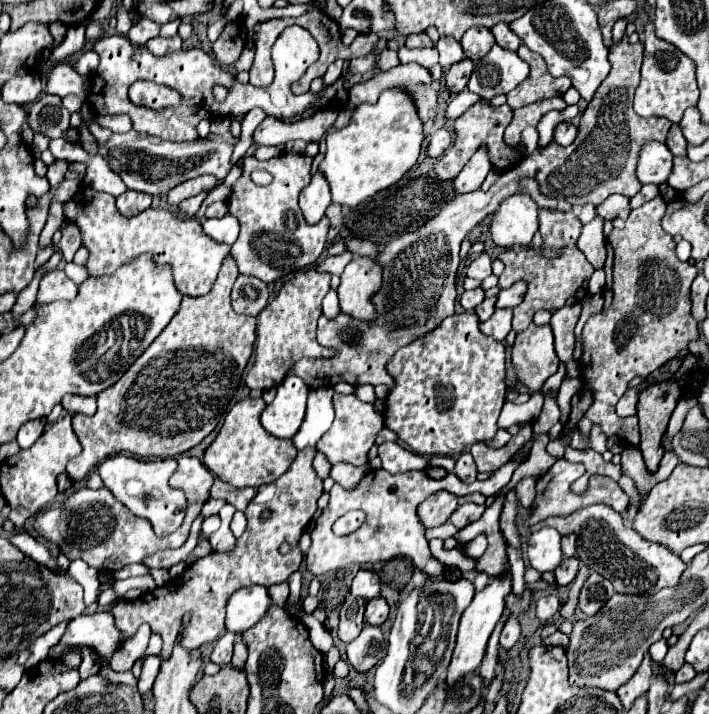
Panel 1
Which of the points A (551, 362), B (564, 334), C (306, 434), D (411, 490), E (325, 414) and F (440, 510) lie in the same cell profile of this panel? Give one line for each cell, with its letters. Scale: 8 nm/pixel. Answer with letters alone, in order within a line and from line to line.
A
B
C E
D
F

